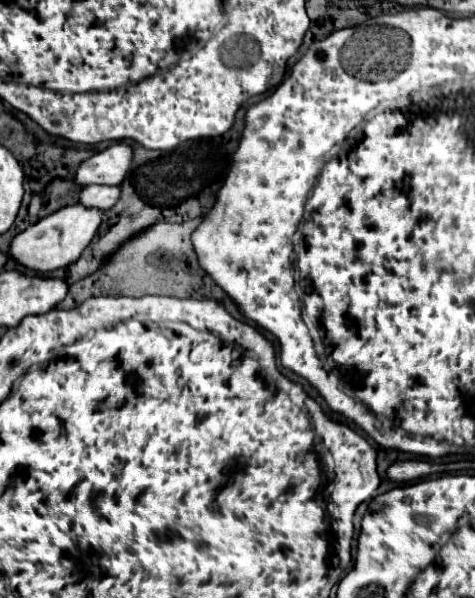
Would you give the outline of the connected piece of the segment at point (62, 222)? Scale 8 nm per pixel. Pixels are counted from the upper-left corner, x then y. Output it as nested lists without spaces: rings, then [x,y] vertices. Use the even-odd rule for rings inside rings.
[[[69,205],[63,207],[45,219],[37,221],[35,225],[21,231],[9,245],[9,255],[25,269],[37,271],[37,273],[49,273],[59,267],[67,267],[69,263],[75,263],[81,255],[81,251],[91,243],[95,237],[99,225],[101,225],[103,211],[101,209],[83,209],[81,205]]]

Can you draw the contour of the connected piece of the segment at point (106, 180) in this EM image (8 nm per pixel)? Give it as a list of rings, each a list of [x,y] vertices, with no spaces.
[[[115,143],[89,159],[85,159],[75,175],[73,183],[79,187],[87,185],[119,185],[127,177],[127,169],[131,169],[131,147],[123,143]]]

